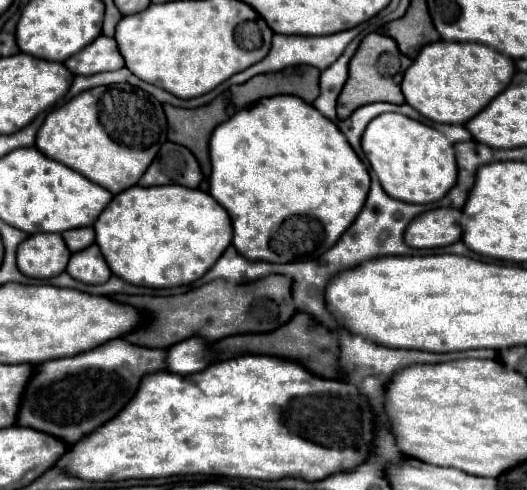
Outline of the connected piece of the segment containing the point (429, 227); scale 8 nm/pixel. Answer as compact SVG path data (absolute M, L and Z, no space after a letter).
M436 208L420 214L406 228L404 240L412 248L442 248L462 238L462 210Z

